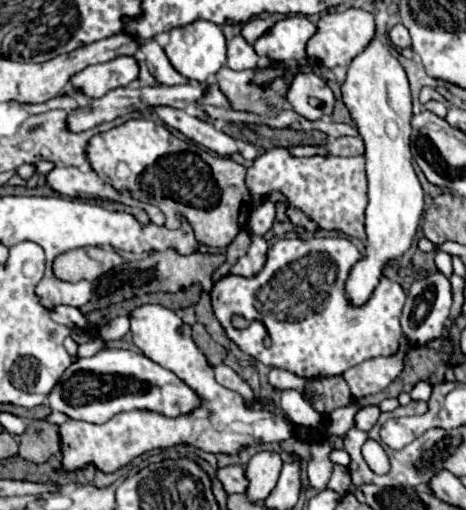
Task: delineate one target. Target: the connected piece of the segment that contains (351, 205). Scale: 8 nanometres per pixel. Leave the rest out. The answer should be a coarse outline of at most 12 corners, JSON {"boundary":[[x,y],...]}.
{"boundary":[[274,147],[246,173],[322,229],[364,241],[364,157]]}

